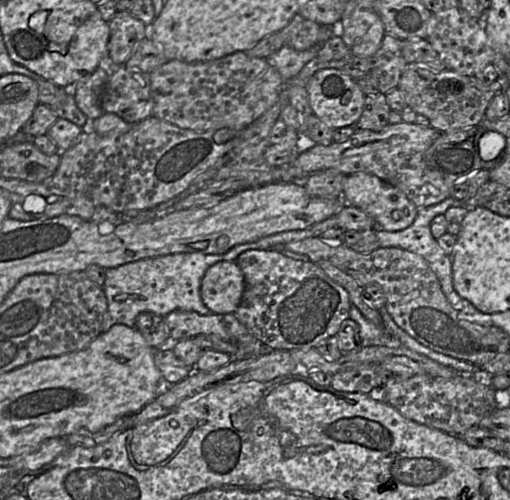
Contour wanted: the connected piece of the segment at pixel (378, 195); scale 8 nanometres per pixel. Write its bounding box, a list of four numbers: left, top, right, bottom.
[342,172,419,231]

